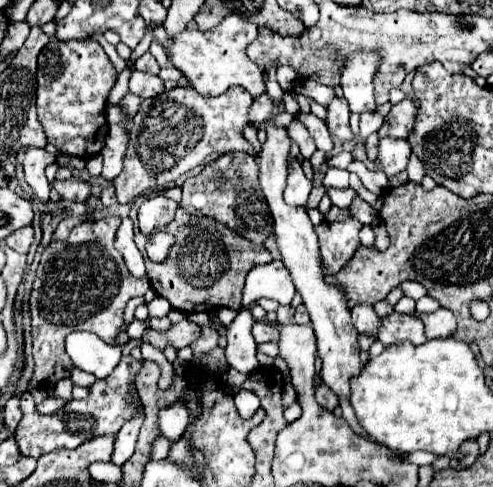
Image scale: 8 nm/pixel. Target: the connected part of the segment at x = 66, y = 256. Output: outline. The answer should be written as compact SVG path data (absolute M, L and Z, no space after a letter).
M107 215L99 221L81 223L71 231L69 241L59 243L53 241L41 255L41 263L37 269L37 279L31 291L31 325L33 325L33 357L35 357L35 375L31 387L41 385L55 385L59 379L65 379L73 371L73 363L65 353L65 337L73 331L89 331L99 335L105 343L117 345L117 335L125 331L123 309L125 303L135 295L145 295L151 285L147 277L133 277L123 261L123 255L113 247L115 233L119 229L121 217Z

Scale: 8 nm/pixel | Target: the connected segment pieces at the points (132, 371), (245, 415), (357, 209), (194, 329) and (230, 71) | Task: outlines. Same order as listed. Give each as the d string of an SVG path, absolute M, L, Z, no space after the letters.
M121 357L117 369L107 377L107 379L97 379L91 387L89 387L89 397L85 399L71 399L65 403L63 409L59 409L53 415L39 415L33 403L31 393L23 393L21 397L21 411L23 411L23 419L15 431L15 439L17 445L21 449L21 455L25 457L33 457L39 459L45 453L51 453L55 449L75 449L81 443L99 437L99 435L113 435L117 433L125 421L129 421L135 413L135 399L129 391L129 385L135 381L135 375L139 373L143 361L129 357Z
M241 391L235 397L235 407L237 407L237 413L241 415L241 419L251 419L259 409L259 397L251 391Z
M357 196L351 205L350 215L358 219L364 225L371 225L377 217L377 212L363 199Z
M183 319L175 325L171 325L171 329L167 331L155 331L155 329L147 329L143 333L143 341L149 341L151 345L155 345L157 349L165 349L167 345L175 347L177 351L191 345L197 337L199 337L199 325L195 325L193 321L189 319Z
M231 15L231 17L225 17L225 21L217 29L207 31L207 33L201 33L197 29L195 31L185 29L175 39L169 39L165 29L157 27L153 31L153 35L155 35L155 41L159 41L171 55L169 57L171 63L179 71L183 71L183 75L191 81L195 91L201 93L203 97L217 97L233 85L245 87L253 99L267 93L263 71L245 53L245 47L257 37L255 23L251 23L239 15Z

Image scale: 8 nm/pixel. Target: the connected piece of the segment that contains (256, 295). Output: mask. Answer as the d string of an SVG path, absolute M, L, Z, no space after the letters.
M273 261L249 271L241 305L247 307L261 297L273 299L281 305L291 305L293 295L295 285L291 281L291 273L287 273L287 267L281 261Z

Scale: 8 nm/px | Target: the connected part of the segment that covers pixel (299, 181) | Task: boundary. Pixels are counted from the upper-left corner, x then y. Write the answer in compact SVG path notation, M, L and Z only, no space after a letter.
M289 159L289 177L287 177L287 187L283 191L283 197L287 205L291 207L305 207L309 193L311 193L311 181L305 177L301 165L297 159Z

